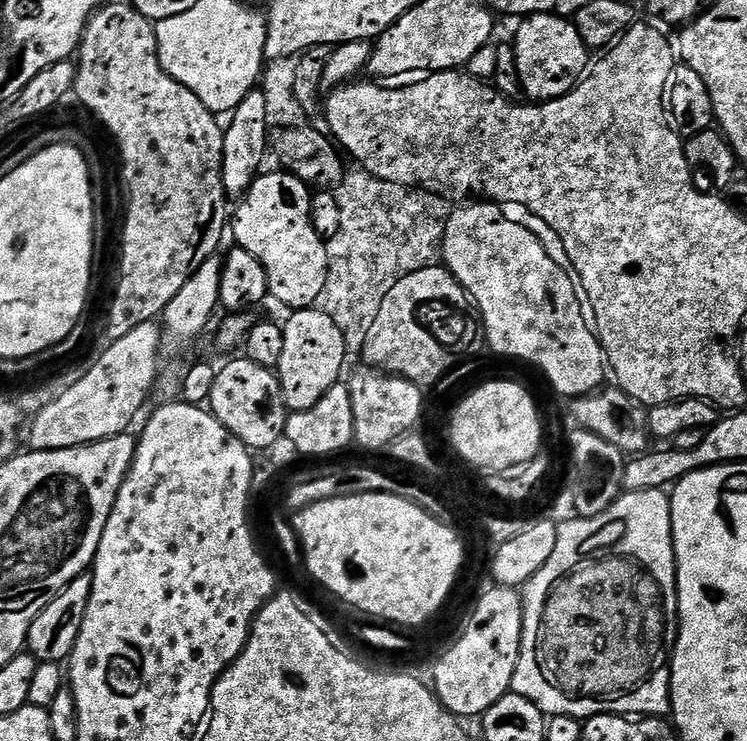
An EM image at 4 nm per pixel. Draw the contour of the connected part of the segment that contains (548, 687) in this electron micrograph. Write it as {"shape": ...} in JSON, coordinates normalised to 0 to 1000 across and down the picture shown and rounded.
{"shape":[[[871,659],[835,664],[817,688],[799,696],[778,695],[760,709],[747,711],[747,737],[736,748],[736,758],[700,789],[701,838],[693,899],[688,904],[684,933],[710,942],[735,968],[767,966],[778,974],[790,966],[838,966],[846,969],[889,969],[900,958],[900,877],[905,873],[908,833],[905,830],[905,744],[900,730],[900,676],[893,663]]]}

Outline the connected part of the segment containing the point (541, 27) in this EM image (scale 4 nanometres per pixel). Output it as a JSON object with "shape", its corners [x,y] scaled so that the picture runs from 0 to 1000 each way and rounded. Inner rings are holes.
{"shape":[[[743,19],[710,22],[695,28],[688,63],[700,128],[712,138],[746,135],[775,115],[790,92],[790,66],[779,57],[770,31]]]}

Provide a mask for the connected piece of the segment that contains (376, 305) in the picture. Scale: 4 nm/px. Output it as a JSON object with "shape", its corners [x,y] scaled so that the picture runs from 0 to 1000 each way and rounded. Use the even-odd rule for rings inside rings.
{"shape":[[[483,227],[475,231],[463,232],[447,259],[458,302],[452,314],[438,325],[439,366],[435,368],[435,387],[419,410],[428,422],[439,424],[451,436],[458,445],[466,480],[471,483],[486,476],[490,455],[502,430],[513,421],[518,399],[545,378],[544,370],[593,360],[594,345],[589,332],[596,327],[598,304],[602,304],[604,297],[618,285],[643,281],[651,274],[648,265],[633,255],[592,263],[566,248],[521,243],[519,239],[507,239],[507,233],[494,233]]]}

